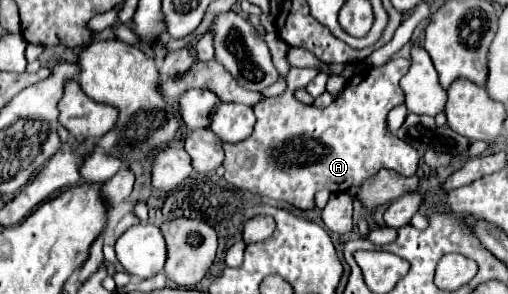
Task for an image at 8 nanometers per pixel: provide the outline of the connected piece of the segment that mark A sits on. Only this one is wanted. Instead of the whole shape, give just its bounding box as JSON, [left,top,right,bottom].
[224,58,420,208]

